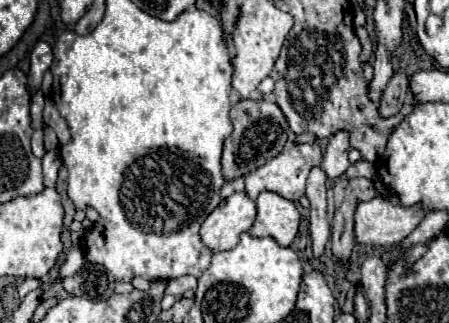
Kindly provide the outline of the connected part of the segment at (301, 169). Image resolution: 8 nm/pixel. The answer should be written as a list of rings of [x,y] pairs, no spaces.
[[[294,144],[288,150],[280,152],[280,156],[272,158],[270,162],[266,162],[264,166],[260,166],[256,172],[250,172],[244,182],[246,182],[246,194],[256,200],[256,196],[264,190],[276,192],[288,200],[300,200],[304,196],[304,188],[306,188],[306,178],[308,172],[312,170],[312,166],[318,166],[322,158],[322,152],[318,148],[318,144]]]

